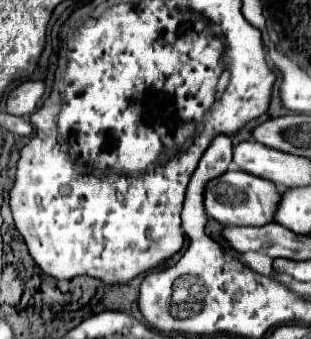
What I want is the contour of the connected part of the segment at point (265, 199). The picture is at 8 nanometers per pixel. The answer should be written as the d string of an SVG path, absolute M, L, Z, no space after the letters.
M227 171L221 177L211 179L205 185L203 205L211 219L221 225L265 225L269 223L269 211L273 211L273 203L277 203L279 191L267 179L257 179L245 171Z

